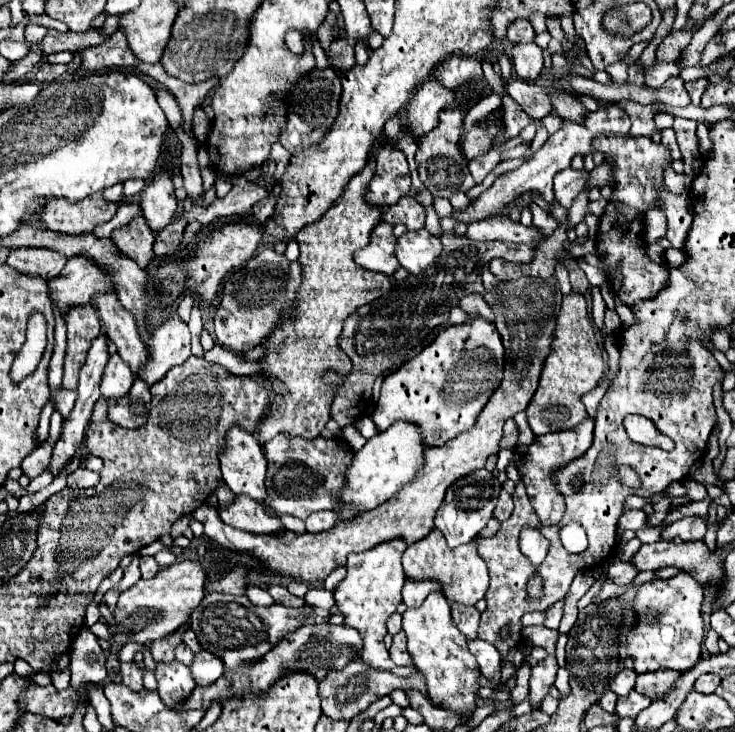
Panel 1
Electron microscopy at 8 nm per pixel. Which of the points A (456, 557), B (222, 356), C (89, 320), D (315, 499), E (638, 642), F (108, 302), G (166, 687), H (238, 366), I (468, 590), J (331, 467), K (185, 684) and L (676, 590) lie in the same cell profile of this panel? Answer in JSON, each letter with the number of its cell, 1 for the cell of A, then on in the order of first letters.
{"A":1,"B":2,"C":3,"D":4,"E":5,"F":6,"G":7,"H":2,"I":1,"J":4,"K":7,"L":5}

